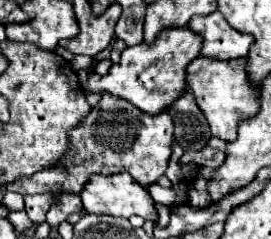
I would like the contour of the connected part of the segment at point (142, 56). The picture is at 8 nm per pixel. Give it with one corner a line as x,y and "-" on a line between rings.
167,28
159,32
153,44
141,42
137,46
125,48
121,52
121,60
113,64
105,76
89,72
83,88
91,94
109,92
115,98
131,102
145,114
159,114
185,90
185,68
199,56
201,42
201,36
197,36
189,28

